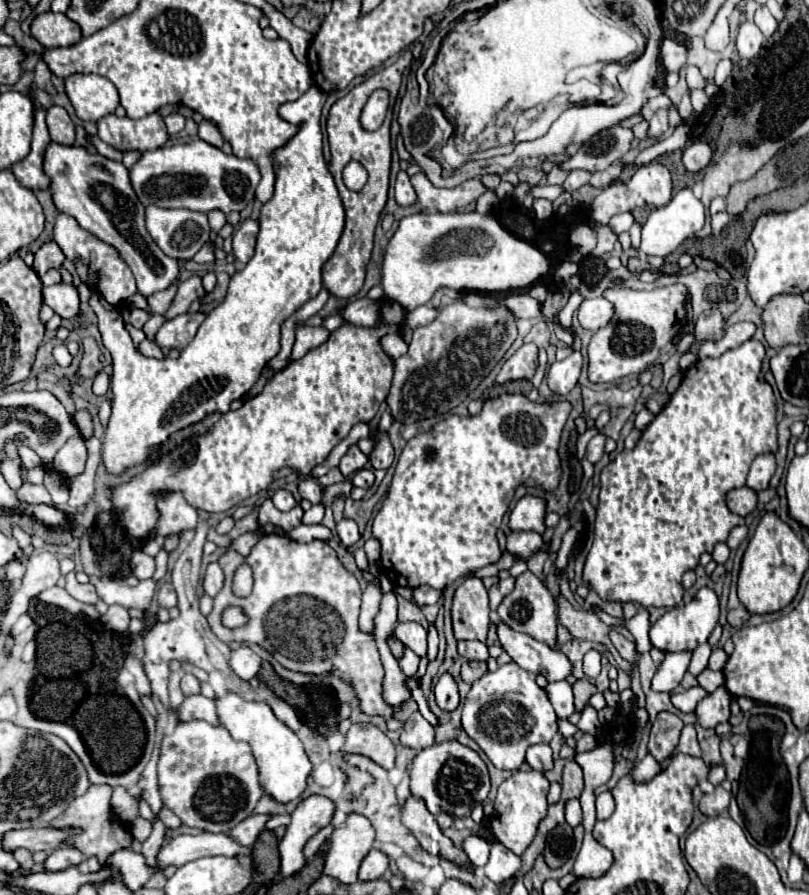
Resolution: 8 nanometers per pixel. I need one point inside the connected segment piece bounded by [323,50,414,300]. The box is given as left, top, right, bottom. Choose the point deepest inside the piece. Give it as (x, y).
(343, 274)

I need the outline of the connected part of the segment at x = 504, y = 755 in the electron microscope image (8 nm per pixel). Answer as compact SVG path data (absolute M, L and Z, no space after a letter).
M515 662L503 664L497 672L487 672L473 682L469 696L463 702L463 730L487 754L495 768L519 770L525 762L525 750L533 744L549 744L559 732L547 692L537 686L535 674L519 668Z

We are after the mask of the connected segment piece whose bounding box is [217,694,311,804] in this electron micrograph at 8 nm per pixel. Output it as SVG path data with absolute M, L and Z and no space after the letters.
M227 694L225 698L217 698L217 712L221 724L229 730L235 740L243 740L251 746L253 756L259 768L259 780L263 792L271 796L279 804L287 804L303 794L307 788L307 776L311 774L311 762L303 750L299 738L281 724L271 708L263 702L247 702L237 694Z

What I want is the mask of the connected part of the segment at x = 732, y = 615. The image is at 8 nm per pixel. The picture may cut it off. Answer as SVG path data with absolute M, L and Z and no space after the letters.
M739 606L737 610L731 610L731 612L727 614L727 622L729 622L729 626L733 626L733 628L741 628L741 626L747 622L749 616L751 616L751 614L749 614L743 606Z

